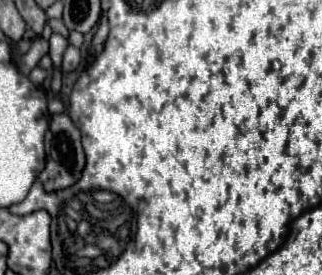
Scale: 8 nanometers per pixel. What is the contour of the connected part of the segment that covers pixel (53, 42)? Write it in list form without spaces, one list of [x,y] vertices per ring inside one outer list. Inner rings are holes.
[[[52,34],[52,36],[50,36],[50,52],[48,52],[48,54],[50,54],[54,66],[60,66],[62,54],[64,54],[66,46],[68,46],[68,40],[66,40],[64,36],[60,36],[60,34]]]

